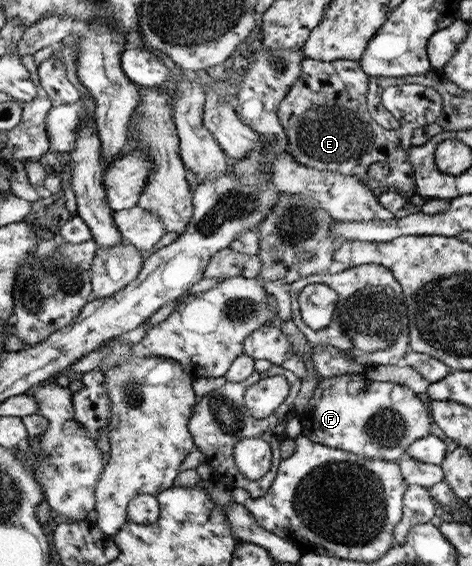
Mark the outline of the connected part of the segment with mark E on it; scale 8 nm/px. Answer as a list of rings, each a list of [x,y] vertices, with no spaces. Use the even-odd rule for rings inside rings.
[[[306,57],[301,63],[299,80],[279,105],[278,116],[286,131],[287,151],[306,168],[355,175],[374,189],[375,194],[389,189],[402,191],[409,197],[416,187],[414,169],[408,163],[411,133],[402,135],[400,128],[388,129],[371,116],[367,105],[369,76],[359,61],[318,61]],[[374,163],[386,163],[389,167],[389,175],[382,181],[367,181],[367,169]]]

